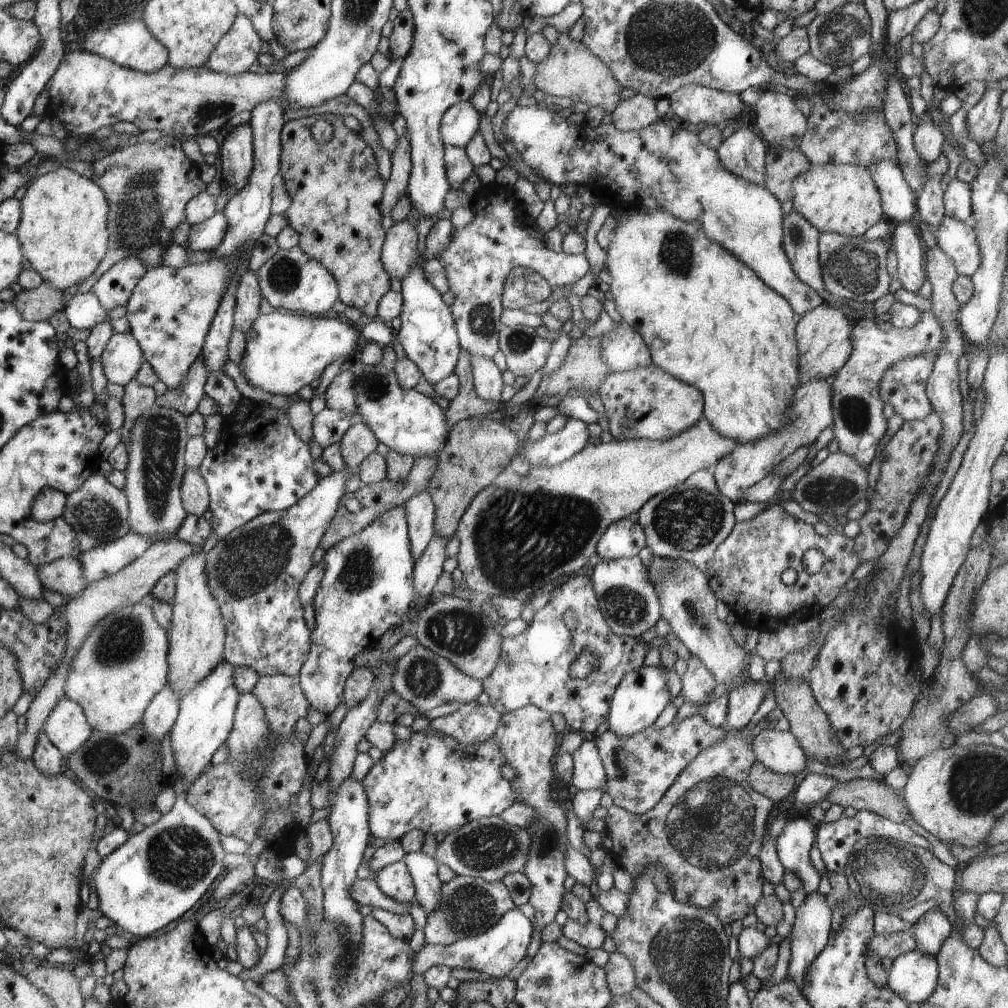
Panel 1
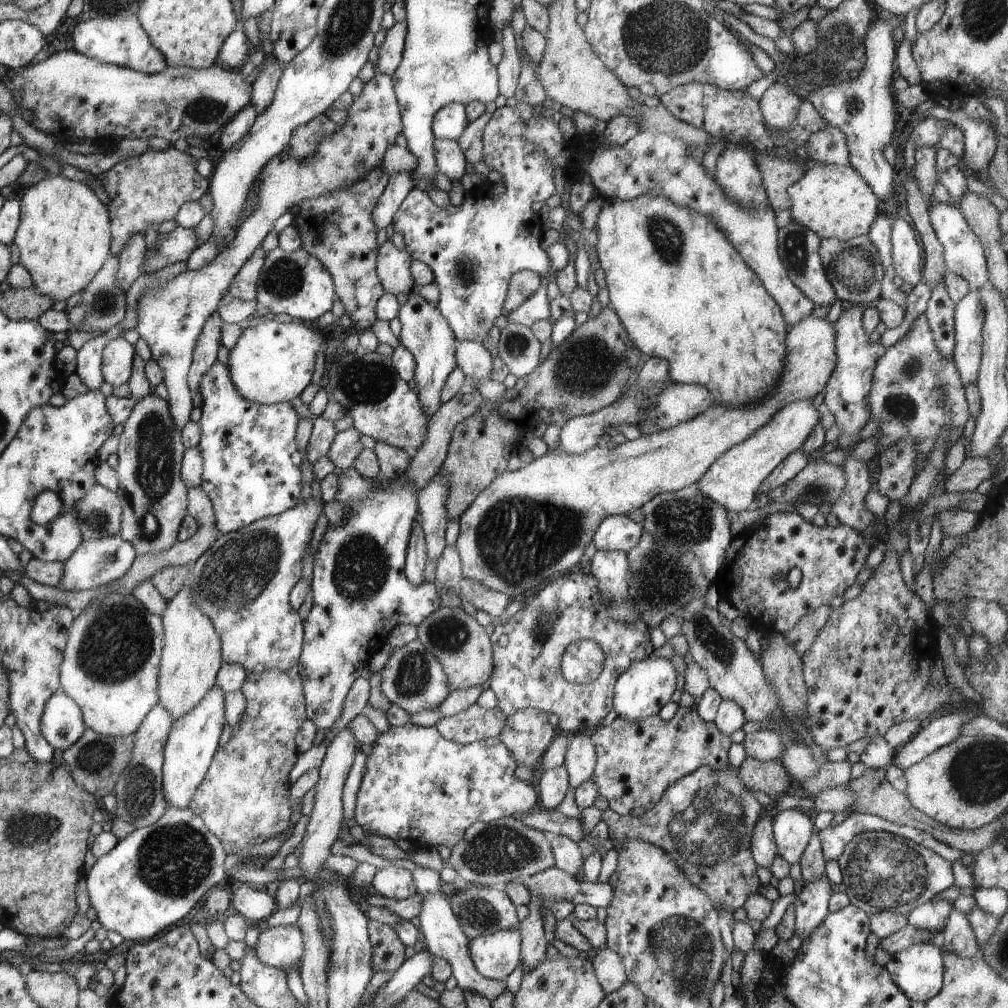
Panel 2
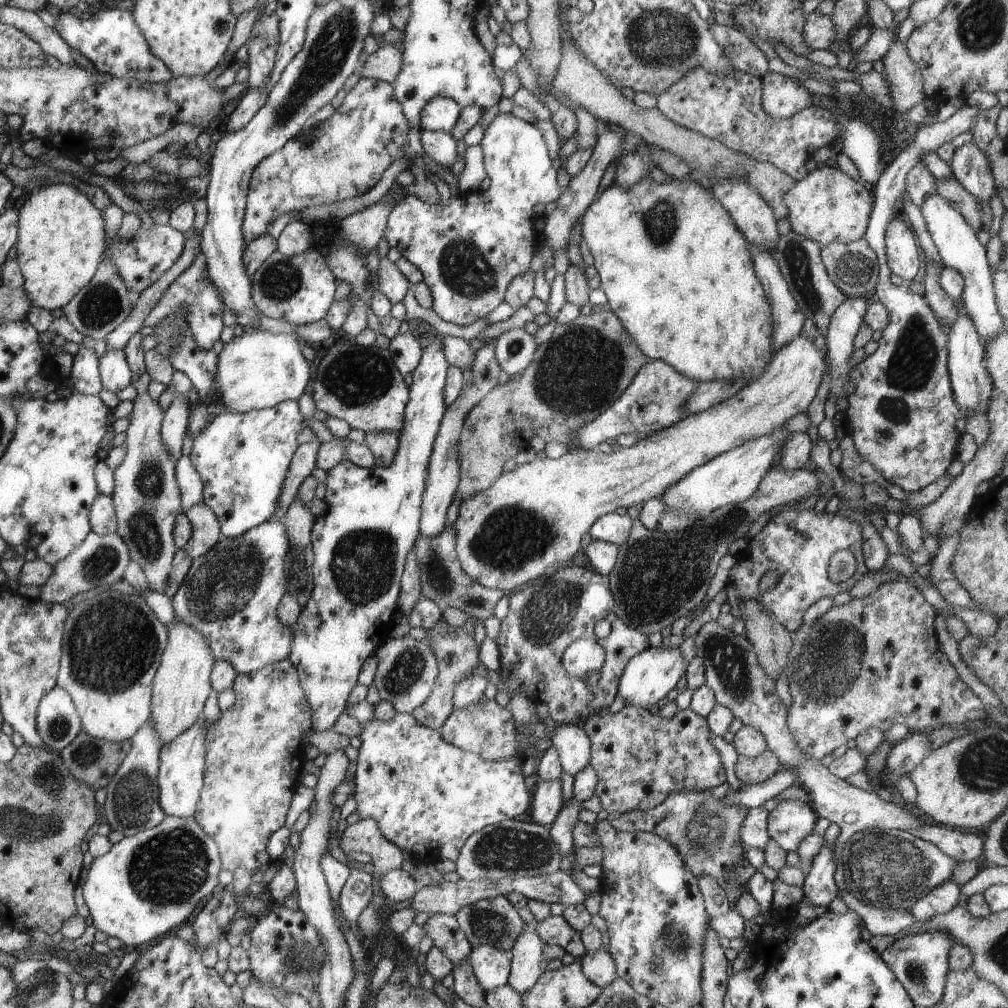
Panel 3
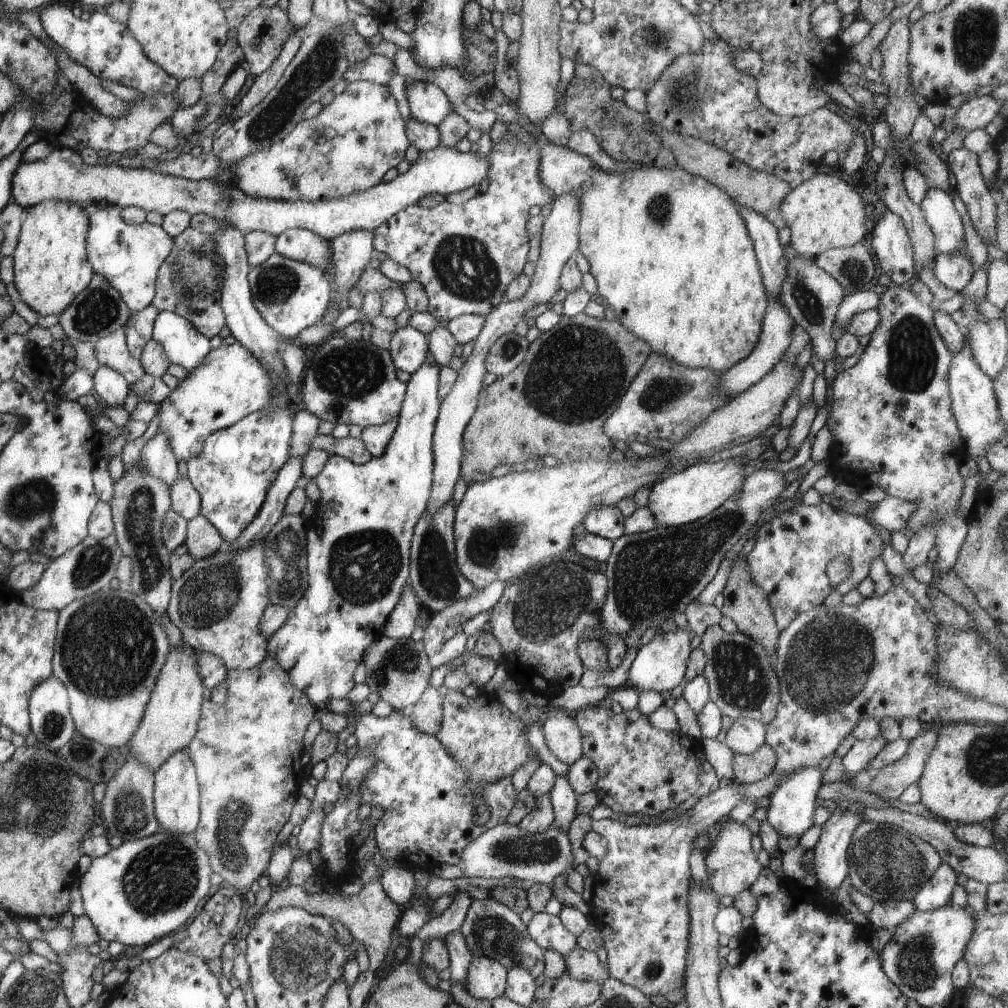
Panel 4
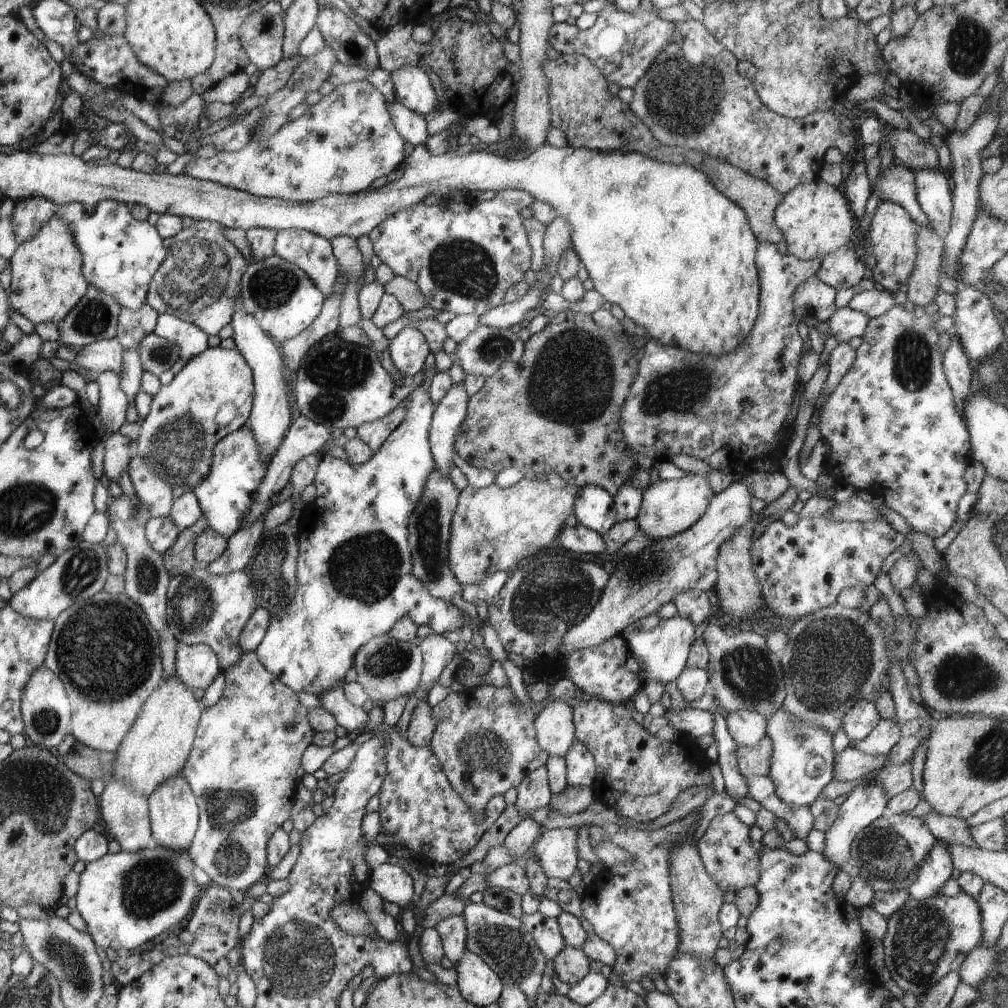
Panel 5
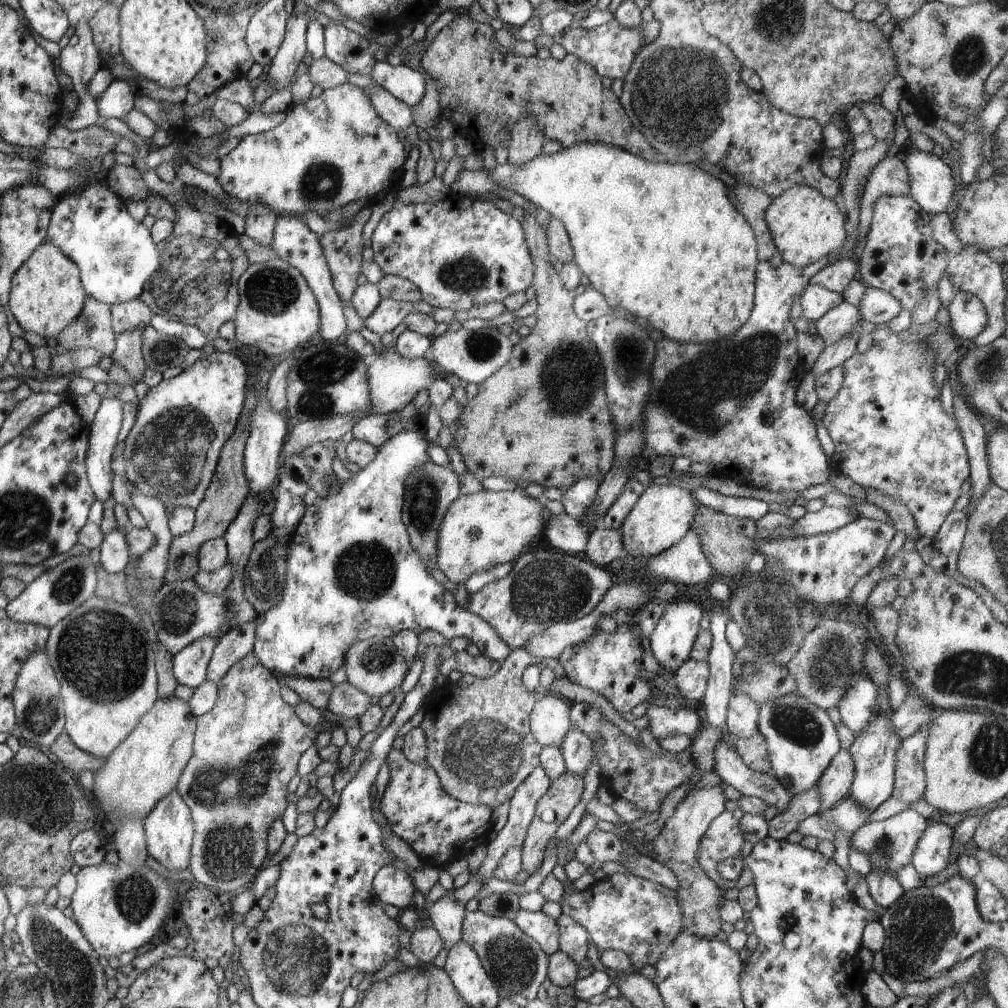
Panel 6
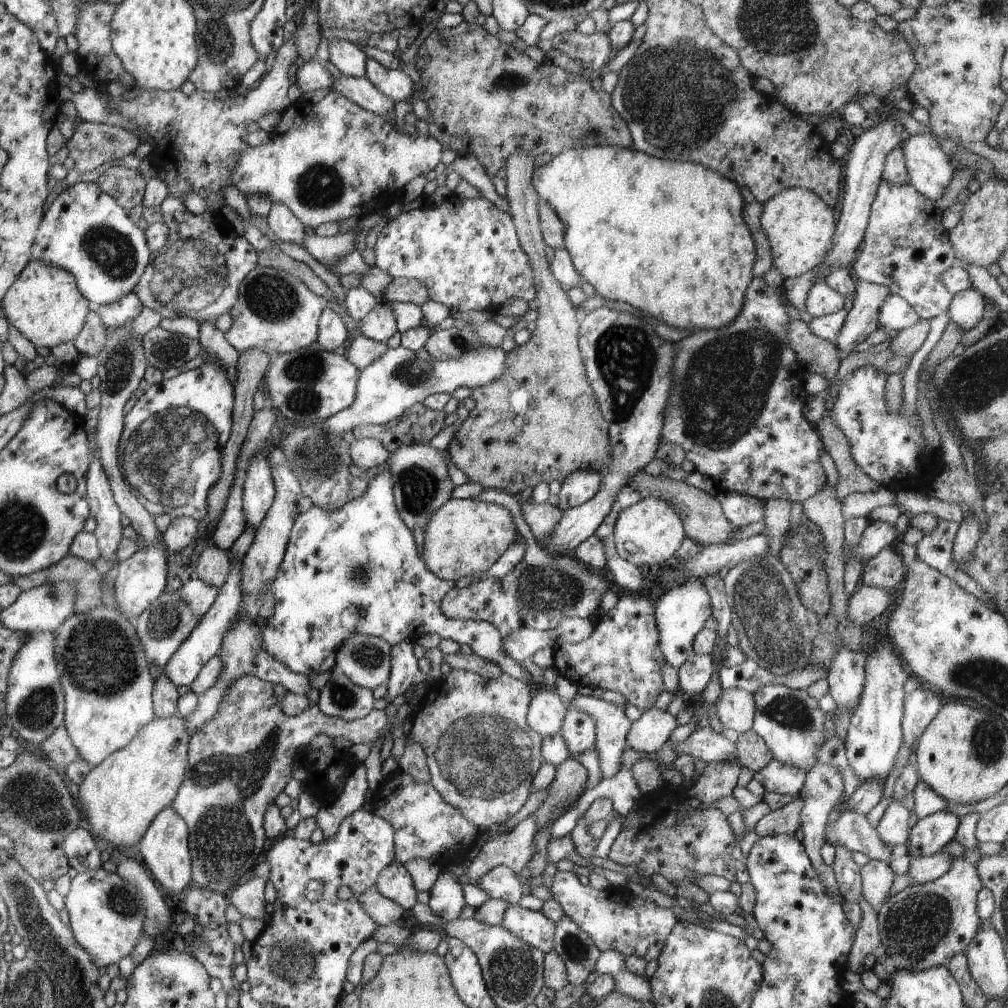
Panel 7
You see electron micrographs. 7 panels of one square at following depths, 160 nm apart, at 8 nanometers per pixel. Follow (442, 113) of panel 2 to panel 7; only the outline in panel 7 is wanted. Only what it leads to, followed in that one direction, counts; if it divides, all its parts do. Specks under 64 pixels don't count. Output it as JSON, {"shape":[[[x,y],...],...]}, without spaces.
{"shape":[[[368,59],[365,65],[365,77],[388,98],[399,102],[416,95],[414,82],[402,70],[387,69],[374,59]]]}

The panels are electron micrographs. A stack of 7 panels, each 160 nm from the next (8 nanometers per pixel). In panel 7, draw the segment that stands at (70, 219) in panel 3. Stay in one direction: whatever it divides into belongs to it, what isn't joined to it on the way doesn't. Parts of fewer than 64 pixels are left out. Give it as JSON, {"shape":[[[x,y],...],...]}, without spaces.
{"shape":[[[30,261],[18,275],[17,282],[2,300],[3,315],[37,349],[50,350],[62,342],[72,342],[85,325],[93,305],[77,287],[76,278],[66,269],[44,261]]]}

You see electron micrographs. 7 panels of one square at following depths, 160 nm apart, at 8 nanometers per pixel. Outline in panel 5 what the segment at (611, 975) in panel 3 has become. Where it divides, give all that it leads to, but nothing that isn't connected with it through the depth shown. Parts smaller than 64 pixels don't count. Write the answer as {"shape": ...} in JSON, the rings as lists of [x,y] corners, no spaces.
{"shape":[[[567,945],[556,958],[552,959],[558,978],[569,986],[573,986],[589,974],[591,962],[584,950]]]}

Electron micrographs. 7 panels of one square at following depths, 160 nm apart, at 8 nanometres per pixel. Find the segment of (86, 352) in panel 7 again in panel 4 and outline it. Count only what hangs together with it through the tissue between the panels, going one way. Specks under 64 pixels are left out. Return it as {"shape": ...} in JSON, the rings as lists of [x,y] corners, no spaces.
{"shape":[[[93,274],[90,284],[70,302],[70,306],[60,314],[60,326],[63,332],[72,340],[80,342],[96,343],[103,337],[109,336],[127,324],[133,312],[124,304],[122,296],[116,291],[114,286],[110,286],[108,280],[102,276]]]}

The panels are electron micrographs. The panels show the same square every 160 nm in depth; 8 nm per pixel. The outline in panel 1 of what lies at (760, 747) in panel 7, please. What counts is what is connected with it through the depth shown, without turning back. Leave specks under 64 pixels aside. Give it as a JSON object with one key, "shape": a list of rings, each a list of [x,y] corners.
{"shape":[[[760,762],[752,766],[748,774],[749,787],[778,805],[797,788],[799,776],[778,774],[765,768]]]}

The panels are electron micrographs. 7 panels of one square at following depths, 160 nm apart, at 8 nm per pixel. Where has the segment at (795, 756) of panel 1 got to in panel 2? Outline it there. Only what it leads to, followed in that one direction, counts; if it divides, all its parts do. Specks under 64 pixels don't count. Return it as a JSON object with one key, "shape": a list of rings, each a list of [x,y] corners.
{"shape":[[[774,730],[750,732],[741,744],[744,745],[747,757],[764,762],[780,760],[784,752],[784,740],[780,738],[779,732]]]}

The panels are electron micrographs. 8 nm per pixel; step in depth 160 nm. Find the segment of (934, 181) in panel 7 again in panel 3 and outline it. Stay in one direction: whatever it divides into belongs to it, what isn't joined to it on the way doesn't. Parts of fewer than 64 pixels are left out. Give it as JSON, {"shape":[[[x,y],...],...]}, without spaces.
{"shape":[[[939,195],[930,196],[921,208],[926,229],[936,246],[942,266],[952,268],[955,272],[962,274],[964,278],[965,288],[961,295],[964,300],[962,306],[968,311],[968,316],[972,318],[982,344],[992,342],[996,336],[1002,336],[1002,332],[1006,332],[1006,326],[1004,326],[1004,318],[1000,316],[1001,313],[996,304],[994,271],[988,262],[985,246],[978,241],[974,230],[968,225],[964,216],[957,209],[954,210],[950,206],[950,202]]]}

